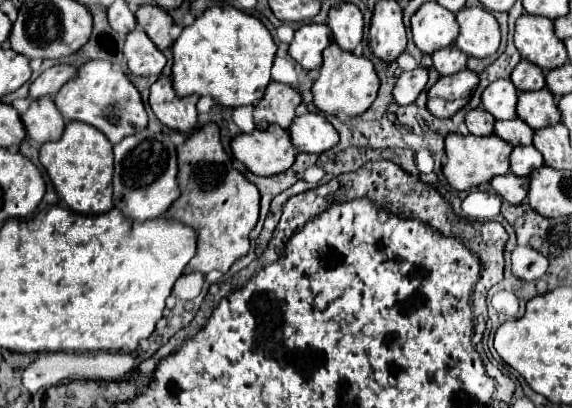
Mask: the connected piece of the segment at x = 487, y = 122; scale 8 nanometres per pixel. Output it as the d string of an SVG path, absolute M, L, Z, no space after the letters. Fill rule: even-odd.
M474 108L466 112L466 126L470 130L470 134L474 136L486 136L494 132L494 116L488 114L484 108Z

